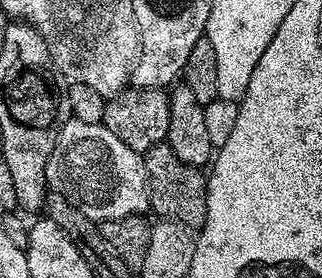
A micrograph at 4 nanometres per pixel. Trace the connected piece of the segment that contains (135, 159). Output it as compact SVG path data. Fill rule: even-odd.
M69 119L68 123L62 126L62 130L54 142L54 150L48 153L48 164L44 169L49 189L65 196L74 207L82 210L82 214L86 214L86 218L99 222L139 216L149 211L148 175L143 155L130 150L130 146L126 146L126 142L122 142L122 138L110 134L110 130L102 122L91 124Z

